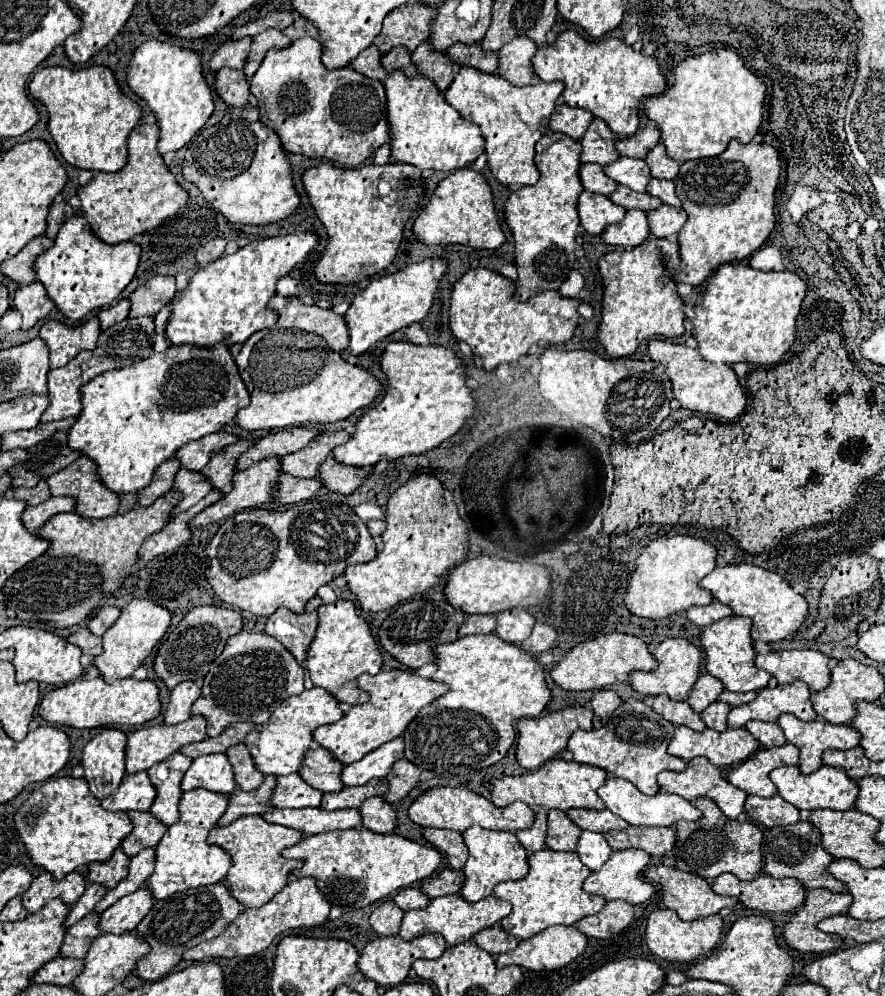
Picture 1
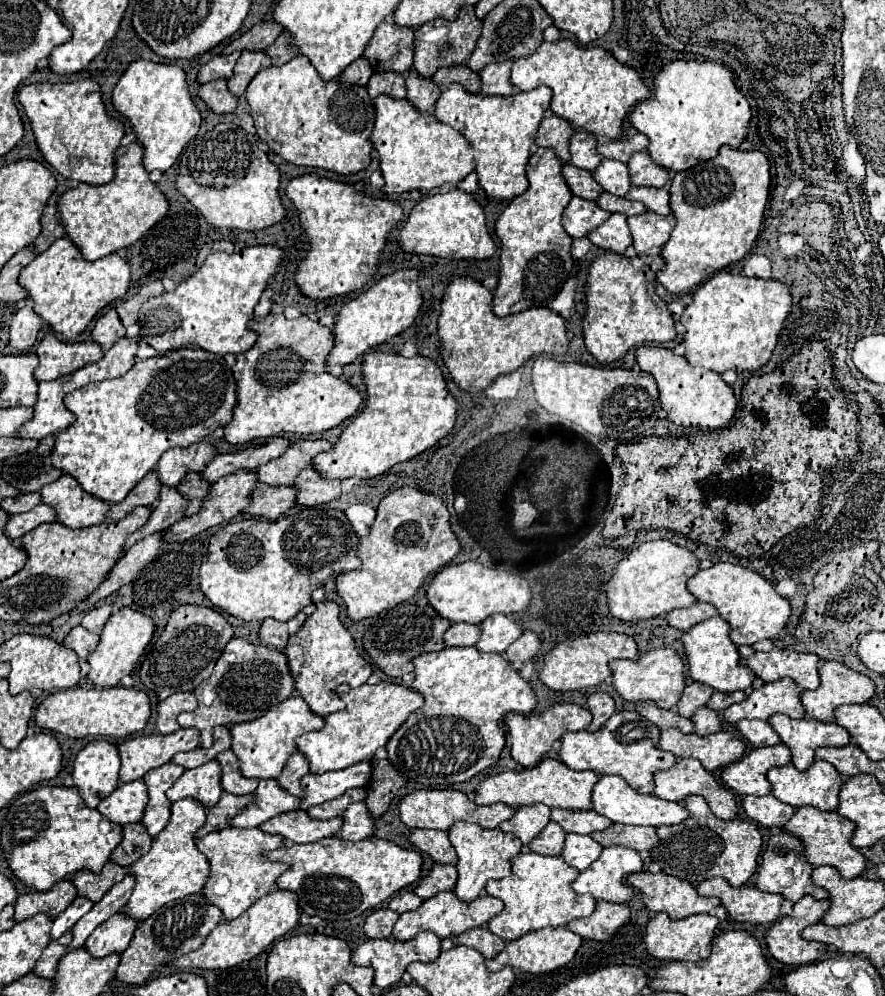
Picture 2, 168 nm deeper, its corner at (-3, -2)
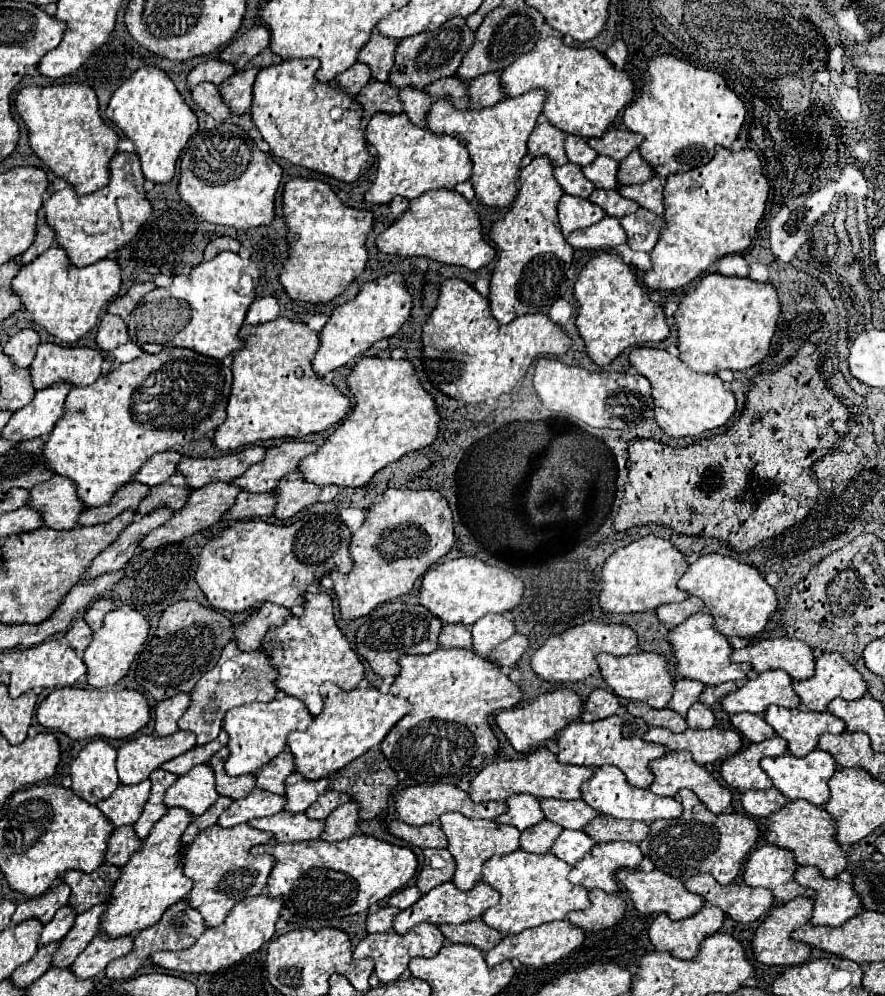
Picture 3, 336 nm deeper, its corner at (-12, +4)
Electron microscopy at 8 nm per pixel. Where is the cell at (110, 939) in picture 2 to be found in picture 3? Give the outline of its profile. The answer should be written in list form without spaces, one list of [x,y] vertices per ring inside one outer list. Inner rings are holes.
[[[98,934],[84,952],[78,954],[78,958],[72,962],[70,970],[80,978],[88,980],[98,976],[112,960],[126,956],[130,952],[132,938],[130,936],[120,936],[118,940],[106,940],[106,936]]]

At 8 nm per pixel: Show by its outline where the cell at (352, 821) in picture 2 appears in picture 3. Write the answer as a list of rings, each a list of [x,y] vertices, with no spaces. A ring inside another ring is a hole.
[[[346,802],[336,808],[326,820],[320,840],[324,842],[338,842],[354,836],[358,832],[358,808],[354,802]]]

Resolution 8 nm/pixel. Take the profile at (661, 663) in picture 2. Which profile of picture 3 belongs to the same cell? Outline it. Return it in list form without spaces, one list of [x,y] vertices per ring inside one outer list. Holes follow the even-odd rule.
[[[636,652],[628,656],[610,656],[610,654],[598,654],[596,656],[598,668],[606,684],[612,688],[612,692],[626,700],[638,700],[648,704],[650,708],[666,708],[670,702],[670,692],[674,690],[674,678],[668,672],[668,662],[664,656],[654,652]]]

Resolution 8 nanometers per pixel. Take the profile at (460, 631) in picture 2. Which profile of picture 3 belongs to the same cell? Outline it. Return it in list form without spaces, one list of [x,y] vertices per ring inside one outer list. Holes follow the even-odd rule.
[[[444,624],[438,636],[440,648],[470,648],[470,630],[462,624]]]

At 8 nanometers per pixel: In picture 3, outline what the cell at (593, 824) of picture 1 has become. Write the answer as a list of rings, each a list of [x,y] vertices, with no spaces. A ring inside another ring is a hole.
[[[540,800],[540,808],[544,818],[570,830],[582,830],[586,822],[590,822],[598,812],[594,812],[584,800]]]

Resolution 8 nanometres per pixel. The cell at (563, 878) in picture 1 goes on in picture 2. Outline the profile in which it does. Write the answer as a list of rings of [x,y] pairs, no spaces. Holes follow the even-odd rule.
[[[521,852],[513,858],[513,878],[493,880],[485,888],[487,894],[505,902],[505,910],[497,918],[489,920],[489,930],[499,938],[511,942],[527,932],[547,926],[567,926],[575,918],[587,918],[593,914],[597,900],[593,896],[579,896],[571,884],[579,876],[579,870],[565,864],[561,856],[541,856],[537,852]]]

